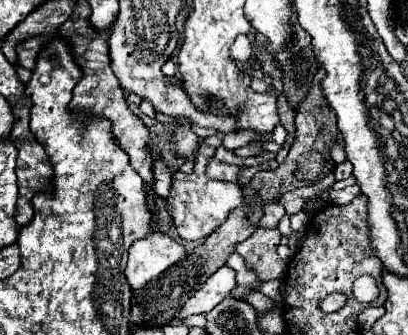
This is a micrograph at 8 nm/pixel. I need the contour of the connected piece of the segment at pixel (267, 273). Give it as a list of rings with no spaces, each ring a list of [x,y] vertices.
[[[257,228],[245,242],[237,244],[237,254],[241,254],[247,266],[257,272],[261,282],[277,280],[287,274],[287,264],[275,252],[279,242],[279,228]]]

